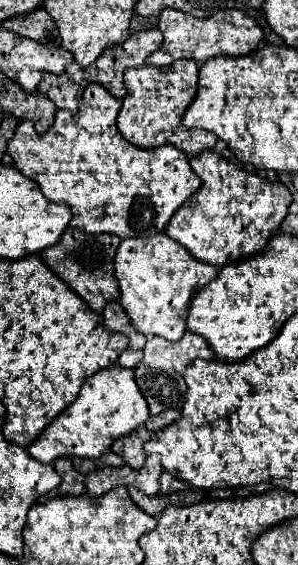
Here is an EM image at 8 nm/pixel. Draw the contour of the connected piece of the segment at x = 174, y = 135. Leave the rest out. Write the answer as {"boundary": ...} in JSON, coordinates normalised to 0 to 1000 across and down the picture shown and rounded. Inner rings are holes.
{"boundary":[[[604,104],[597,112],[577,112],[577,119],[443,119],[416,129],[416,150],[430,165],[409,175],[409,193],[396,200],[396,228],[423,250],[483,264],[584,257],[624,274],[671,274],[725,257],[732,242],[718,235],[611,221],[617,196],[664,158],[664,115],[644,112],[644,104]]]}

